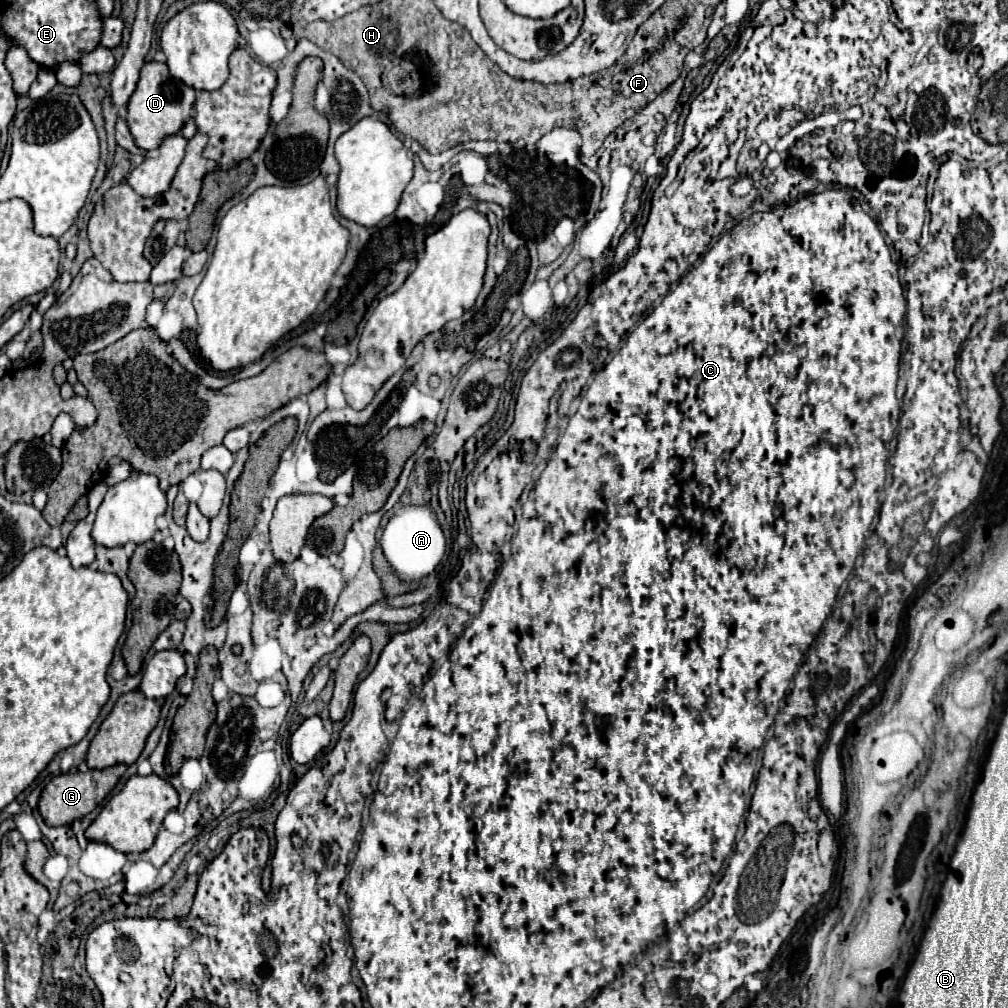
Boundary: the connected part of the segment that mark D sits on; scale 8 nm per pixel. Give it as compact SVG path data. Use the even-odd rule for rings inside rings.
M148 62L140 70L140 80L136 90L130 96L126 124L134 138L134 144L142 150L154 150L162 144L162 140L170 134L180 132L184 122L192 116L192 106L196 100L194 88L186 86L182 80L170 76L168 66L164 62Z

